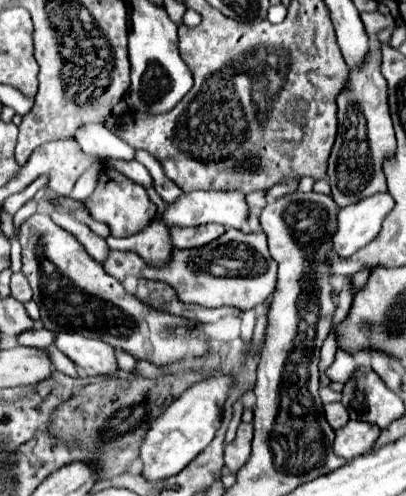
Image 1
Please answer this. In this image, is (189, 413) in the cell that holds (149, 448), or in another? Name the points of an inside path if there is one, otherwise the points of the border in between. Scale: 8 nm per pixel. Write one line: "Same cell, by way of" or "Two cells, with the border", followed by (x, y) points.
Same cell, by way of (156, 430), (179, 423)

